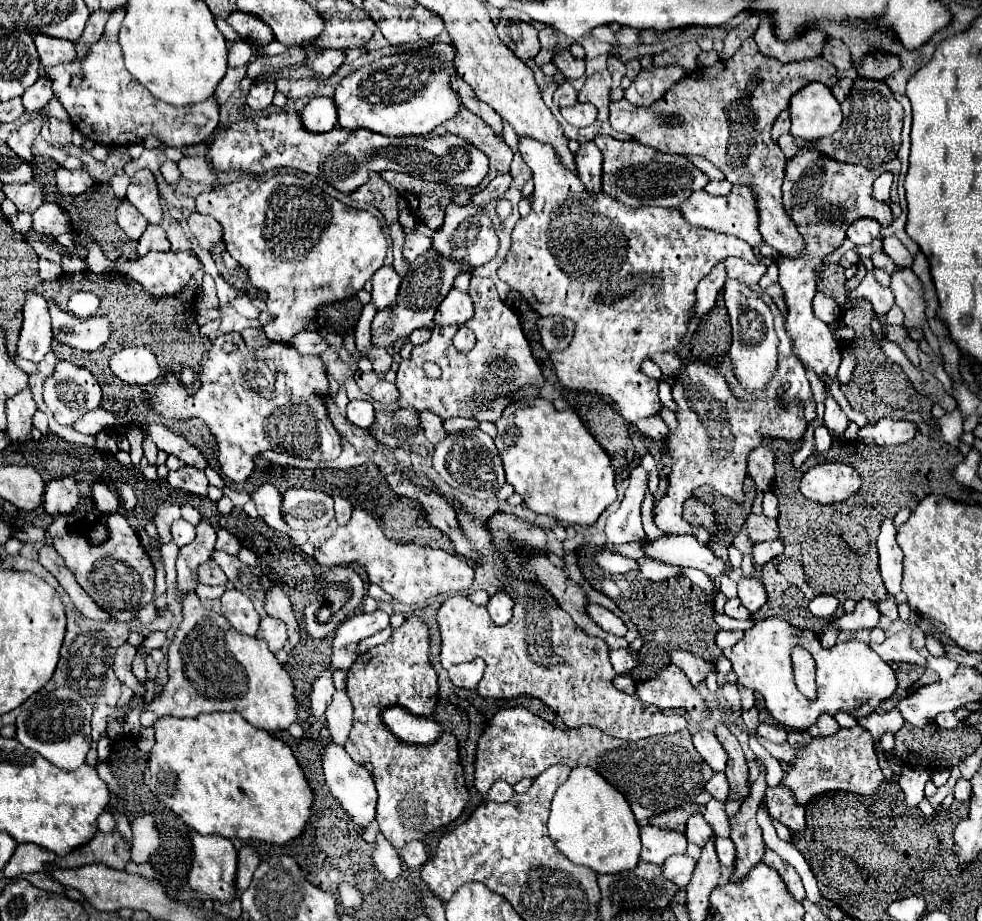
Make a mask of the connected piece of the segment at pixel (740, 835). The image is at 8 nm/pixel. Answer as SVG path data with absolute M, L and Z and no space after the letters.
M760 765L760 777L752 783L752 793L742 803L740 811L734 817L728 817L730 823L730 839L736 845L736 863L734 873L730 877L732 883L742 881L744 873L748 873L756 863L762 861L764 855L764 841L762 841L762 829L756 823L756 811L758 803L764 797L766 781L764 781L764 767Z

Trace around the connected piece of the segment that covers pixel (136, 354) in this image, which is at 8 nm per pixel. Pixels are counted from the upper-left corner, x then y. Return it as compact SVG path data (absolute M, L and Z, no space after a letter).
M124 347L110 357L110 369L116 377L130 384L146 385L156 381L160 367L148 347Z

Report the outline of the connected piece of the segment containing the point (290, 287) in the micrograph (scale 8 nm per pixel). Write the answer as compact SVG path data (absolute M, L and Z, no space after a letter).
M276 173L270 179L240 177L218 189L196 197L196 211L214 217L222 225L222 239L226 251L246 269L254 287L268 293L268 313L274 315L272 323L262 331L270 341L288 341L316 317L318 307L356 295L364 283L376 273L386 259L386 239L378 219L360 209L350 209L342 201L330 197L324 179L314 175Z

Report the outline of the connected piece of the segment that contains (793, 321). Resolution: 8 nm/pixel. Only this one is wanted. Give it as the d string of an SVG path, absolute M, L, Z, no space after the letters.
M808 149L804 153L798 153L796 157L788 159L788 165L786 165L784 209L790 215L790 219L794 221L794 225L800 229L800 235L804 237L804 253L800 257L794 257L794 259L792 257L778 257L776 265L780 269L780 285L784 289L786 305L788 305L788 317L786 317L788 335L792 337L792 343L794 343L794 349L796 349L796 355L800 357L800 361L804 365L808 365L810 369L814 369L818 375L826 373L830 377L836 377L836 371L838 371L838 365L840 365L840 343L836 343L836 339L832 337L830 327L826 323L822 323L812 311L812 299L816 295L814 273L816 273L816 267L822 263L822 259L842 245L842 241L846 239L848 223L852 223L854 219L872 217L872 219L880 221L882 227L888 227L892 223L890 205L888 203L878 203L872 197L872 183L880 173L882 173L882 167L880 167L880 171L874 171L874 169L866 169L862 165L838 163L838 161L828 159L828 157L820 157L820 153L812 153Z

